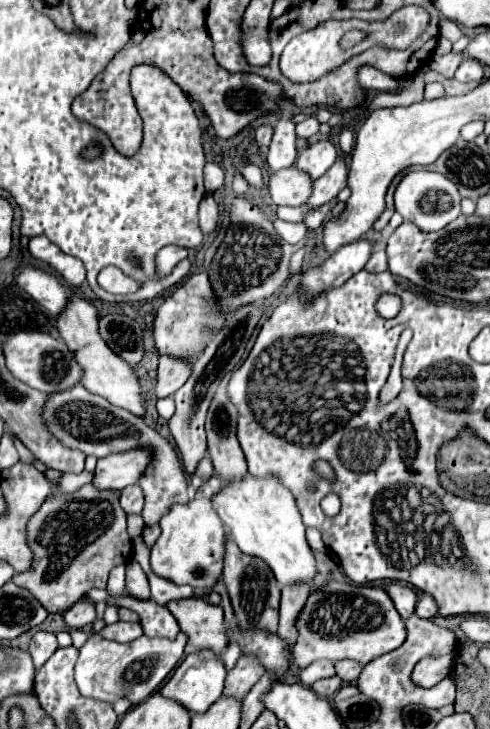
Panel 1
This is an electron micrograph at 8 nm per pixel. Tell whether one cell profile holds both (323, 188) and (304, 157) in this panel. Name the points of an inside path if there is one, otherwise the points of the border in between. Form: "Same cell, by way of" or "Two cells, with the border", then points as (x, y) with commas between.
Two cells, with the border (313, 182), (323, 177), (341, 155)

